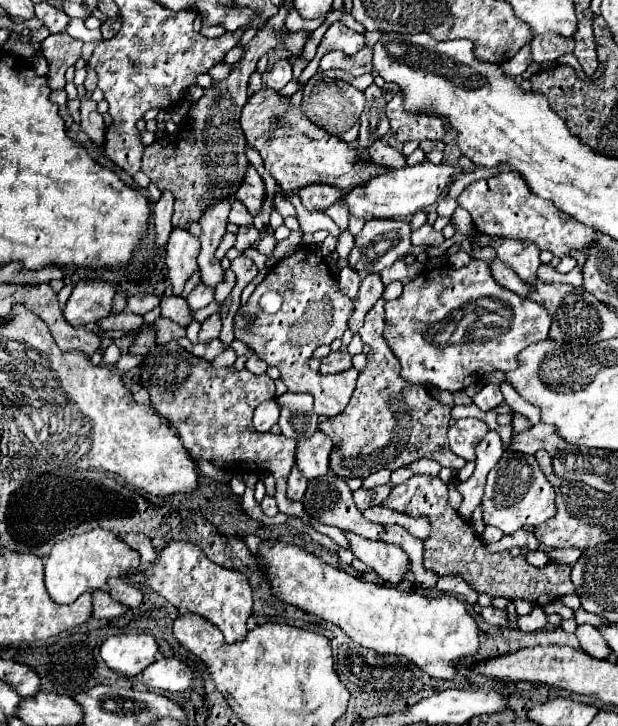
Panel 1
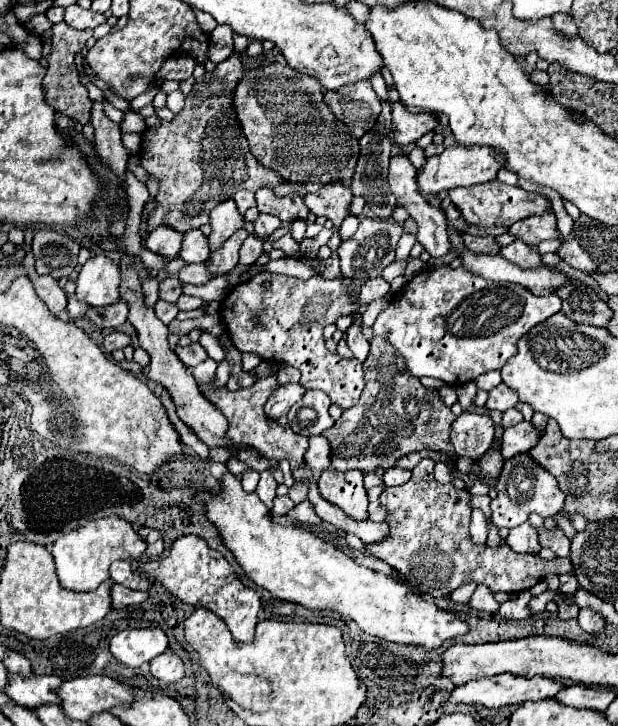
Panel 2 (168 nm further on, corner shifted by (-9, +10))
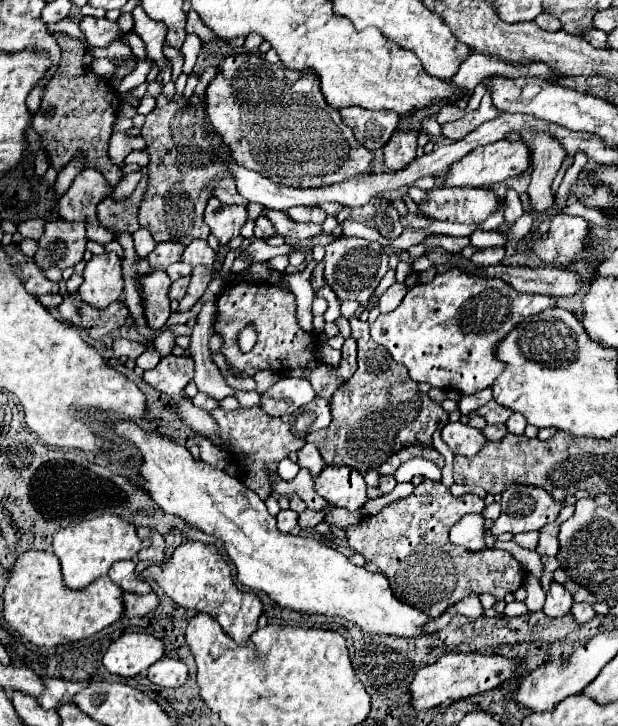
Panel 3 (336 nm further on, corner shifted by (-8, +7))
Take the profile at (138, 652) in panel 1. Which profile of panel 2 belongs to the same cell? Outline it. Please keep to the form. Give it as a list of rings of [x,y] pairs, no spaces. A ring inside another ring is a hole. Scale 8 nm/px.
[[[126,629],[112,637],[110,653],[126,667],[140,667],[168,649],[168,637],[162,629]]]

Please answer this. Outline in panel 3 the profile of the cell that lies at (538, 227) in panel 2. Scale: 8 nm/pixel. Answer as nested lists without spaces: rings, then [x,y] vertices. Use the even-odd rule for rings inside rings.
[[[523,132],[523,142],[531,152],[531,182],[529,182],[529,214],[535,222],[541,222],[547,210],[553,206],[555,198],[551,192],[551,182],[557,176],[565,152],[561,144],[555,144],[551,136],[535,136],[535,132]]]

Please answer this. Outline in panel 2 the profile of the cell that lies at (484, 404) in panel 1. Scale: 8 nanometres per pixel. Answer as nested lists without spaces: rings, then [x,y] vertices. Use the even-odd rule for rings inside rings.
[[[500,383],[498,387],[494,387],[490,393],[488,393],[488,401],[486,401],[486,407],[488,409],[498,409],[498,411],[506,411],[506,409],[512,409],[516,403],[518,403],[518,397],[512,389],[508,389],[504,383]]]

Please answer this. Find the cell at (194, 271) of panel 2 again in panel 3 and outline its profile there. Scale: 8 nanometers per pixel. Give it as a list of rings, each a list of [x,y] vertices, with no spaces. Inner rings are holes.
[[[175,262],[175,264],[171,264],[171,268],[167,268],[167,274],[173,282],[183,276],[191,276],[191,272],[193,272],[193,266],[189,266],[185,262]]]

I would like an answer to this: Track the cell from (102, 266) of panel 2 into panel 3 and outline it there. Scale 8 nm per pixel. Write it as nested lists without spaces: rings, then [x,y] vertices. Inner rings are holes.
[[[105,252],[93,256],[83,270],[83,284],[79,286],[79,296],[89,306],[103,310],[111,302],[117,302],[123,292],[121,260],[115,252]]]

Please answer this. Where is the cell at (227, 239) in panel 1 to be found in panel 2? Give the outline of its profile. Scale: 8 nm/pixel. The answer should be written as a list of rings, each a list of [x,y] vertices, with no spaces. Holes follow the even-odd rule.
[[[240,229],[220,249],[210,253],[208,261],[204,263],[208,273],[210,273],[210,277],[218,277],[218,275],[230,273],[230,269],[234,269],[238,265],[238,249],[240,249],[240,245],[242,245],[242,241],[246,237],[248,237],[248,233],[244,229]]]

